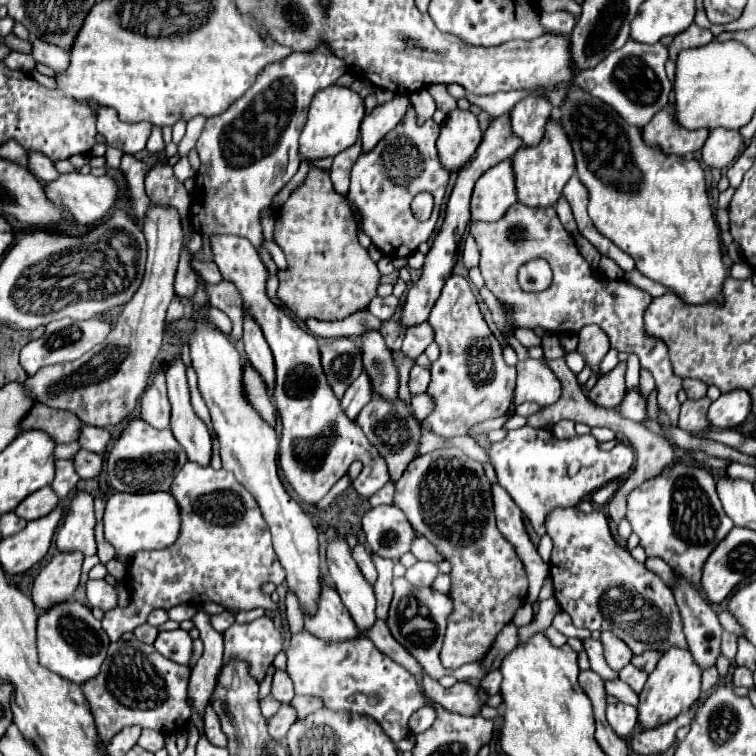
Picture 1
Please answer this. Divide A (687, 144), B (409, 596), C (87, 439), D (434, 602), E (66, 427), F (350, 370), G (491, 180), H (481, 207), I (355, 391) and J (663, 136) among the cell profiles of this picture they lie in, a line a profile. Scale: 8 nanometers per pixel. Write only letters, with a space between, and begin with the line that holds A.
A J
B D
C
E
F
G H
I

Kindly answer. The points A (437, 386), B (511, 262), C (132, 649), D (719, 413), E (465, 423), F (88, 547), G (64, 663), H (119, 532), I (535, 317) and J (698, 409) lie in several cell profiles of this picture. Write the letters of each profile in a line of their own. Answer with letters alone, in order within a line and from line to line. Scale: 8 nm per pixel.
A E
B I
C
D
F
G
H
J

